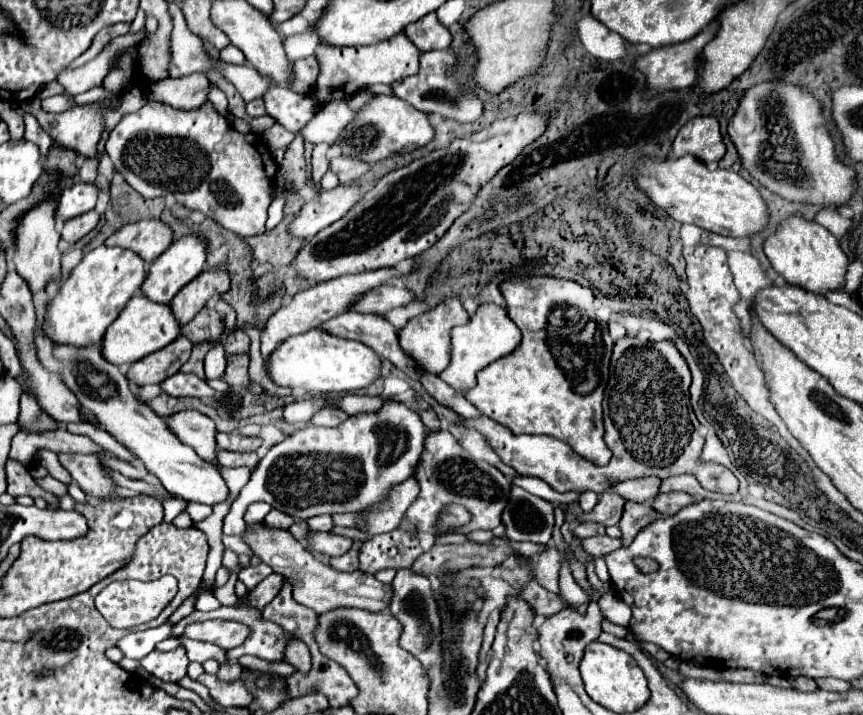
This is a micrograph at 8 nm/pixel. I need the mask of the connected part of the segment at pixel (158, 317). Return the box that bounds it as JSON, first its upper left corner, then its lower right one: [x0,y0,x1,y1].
[103,293,181,367]

